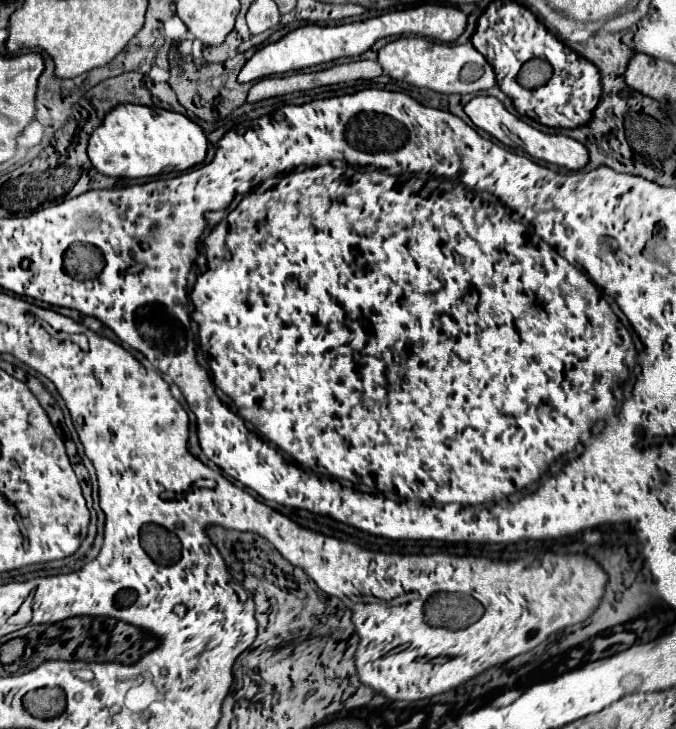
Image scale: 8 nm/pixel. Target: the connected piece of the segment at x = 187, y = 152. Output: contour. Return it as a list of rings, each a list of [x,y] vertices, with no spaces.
[[[121,104],[113,108],[91,134],[87,154],[91,164],[113,178],[147,178],[163,172],[183,172],[205,160],[207,136],[199,124],[163,108]]]

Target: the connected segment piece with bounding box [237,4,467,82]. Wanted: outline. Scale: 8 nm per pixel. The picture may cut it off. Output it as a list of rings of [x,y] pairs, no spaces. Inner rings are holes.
[[[423,4],[417,8],[409,10],[399,10],[399,12],[387,12],[377,18],[369,18],[363,22],[353,22],[353,24],[339,24],[339,26],[317,26],[317,24],[307,24],[301,28],[295,28],[281,40],[263,46],[253,54],[251,60],[243,66],[239,72],[239,82],[255,82],[263,76],[271,74],[285,74],[301,68],[311,68],[323,62],[339,60],[339,58],[353,58],[369,50],[377,40],[387,38],[387,36],[420,36],[423,38],[440,41],[443,43],[453,43],[467,28],[467,16],[453,6],[439,6],[439,4]]]

